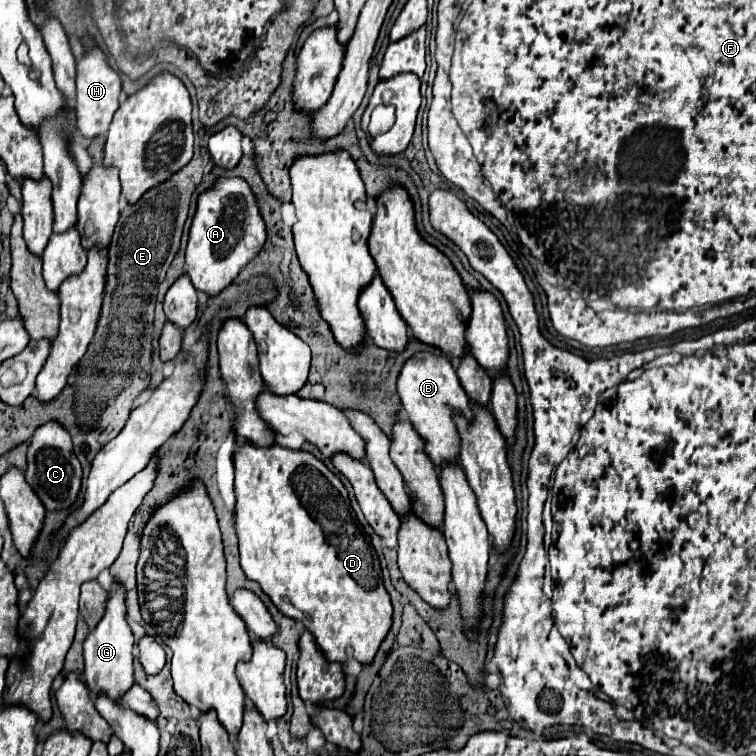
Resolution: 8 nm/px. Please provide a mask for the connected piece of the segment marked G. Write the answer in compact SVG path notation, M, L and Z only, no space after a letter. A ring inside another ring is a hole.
M114 580L114 586L108 594L106 612L94 632L88 634L84 642L84 660L86 660L86 686L90 690L102 690L110 698L118 700L132 684L134 684L134 668L132 668L132 646L134 634L126 622L126 588L120 580Z

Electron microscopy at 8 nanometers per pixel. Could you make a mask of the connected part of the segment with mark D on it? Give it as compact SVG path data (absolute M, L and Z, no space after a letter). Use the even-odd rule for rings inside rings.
M246 440L238 442L234 468L234 528L238 534L240 564L244 574L250 580L256 580L276 604L276 608L288 618L312 618L312 622L304 622L304 626L314 634L316 644L328 660L344 662L348 658L348 652L352 652L358 662L370 664L380 642L392 626L392 604L382 584L378 556L372 550L364 530L356 526L356 514L350 506L348 490L342 480L310 452L282 448L280 444L258 448Z

